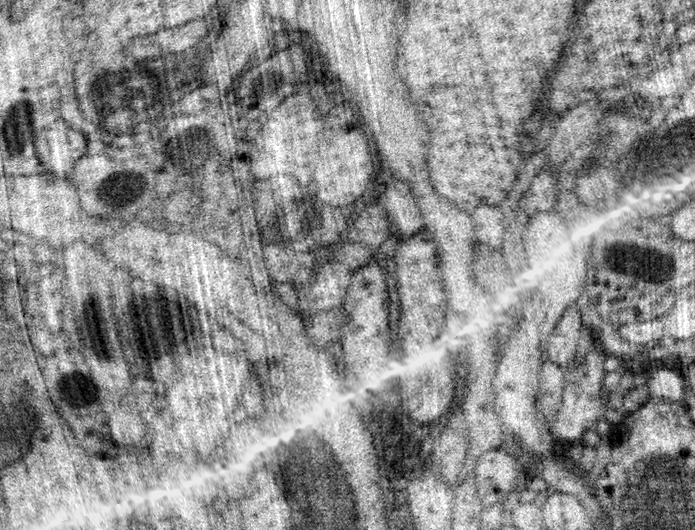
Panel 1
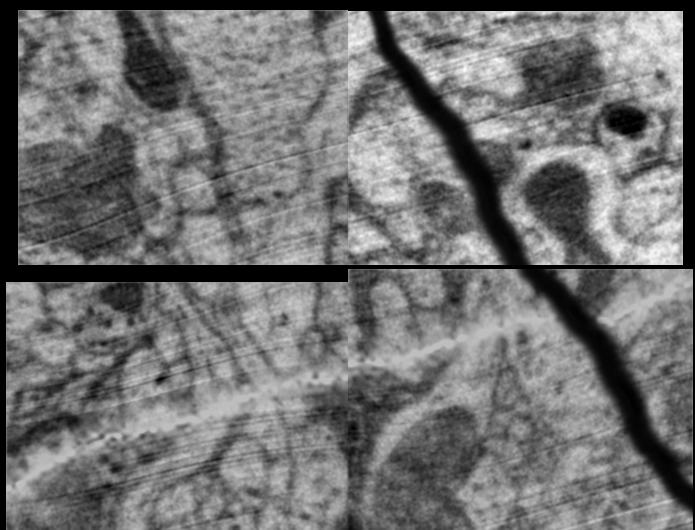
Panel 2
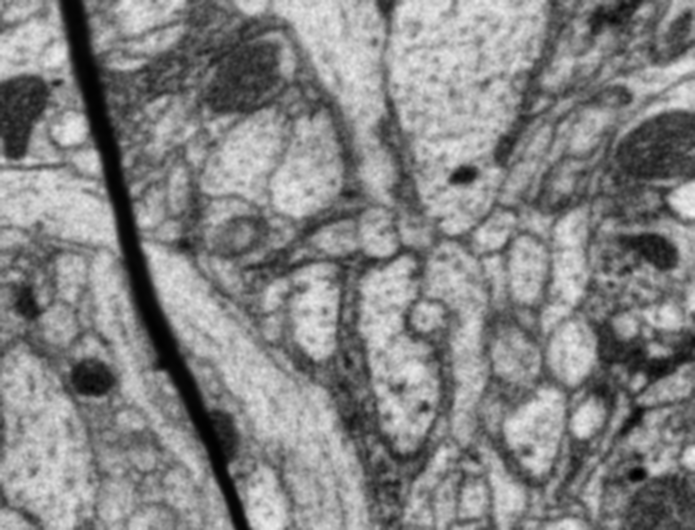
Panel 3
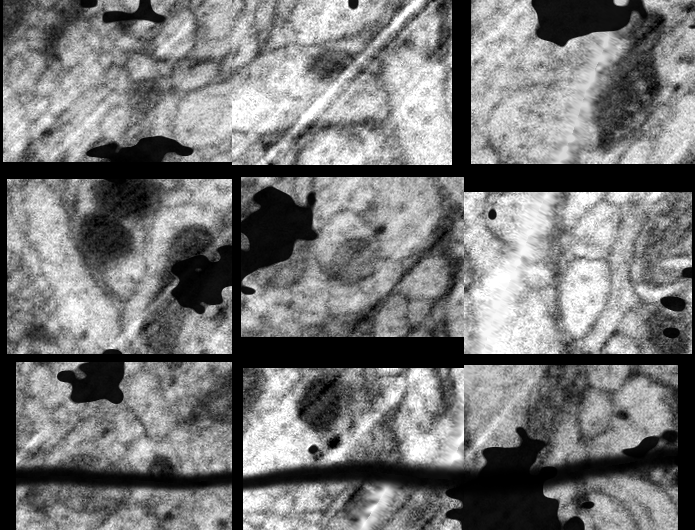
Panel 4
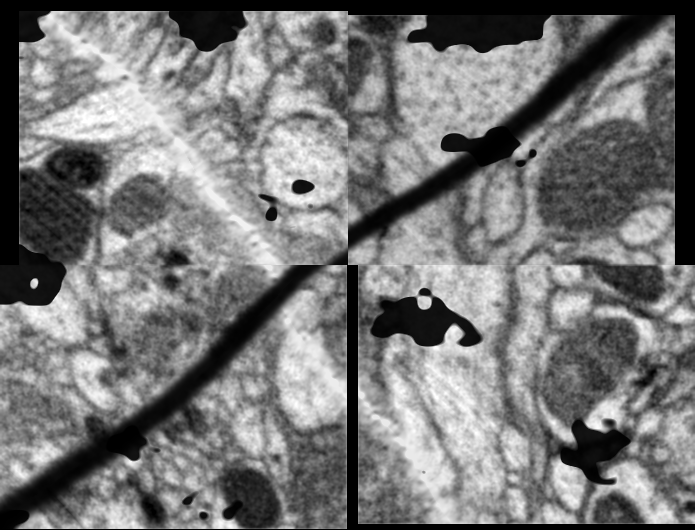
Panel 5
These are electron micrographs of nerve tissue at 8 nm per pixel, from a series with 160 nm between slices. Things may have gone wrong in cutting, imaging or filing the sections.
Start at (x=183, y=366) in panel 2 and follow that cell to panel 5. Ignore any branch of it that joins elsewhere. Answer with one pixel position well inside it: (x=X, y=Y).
(x=566, y=308)

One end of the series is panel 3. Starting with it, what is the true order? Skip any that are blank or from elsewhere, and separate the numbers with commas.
3, 1, 2, 4, 5

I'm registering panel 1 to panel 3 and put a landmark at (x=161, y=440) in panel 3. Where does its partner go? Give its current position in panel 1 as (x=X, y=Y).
(x=148, y=442)

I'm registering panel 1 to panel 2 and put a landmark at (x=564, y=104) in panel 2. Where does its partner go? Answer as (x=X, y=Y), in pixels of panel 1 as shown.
(x=119, y=116)

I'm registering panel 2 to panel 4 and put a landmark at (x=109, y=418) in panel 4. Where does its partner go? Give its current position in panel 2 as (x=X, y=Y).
(x=671, y=332)

